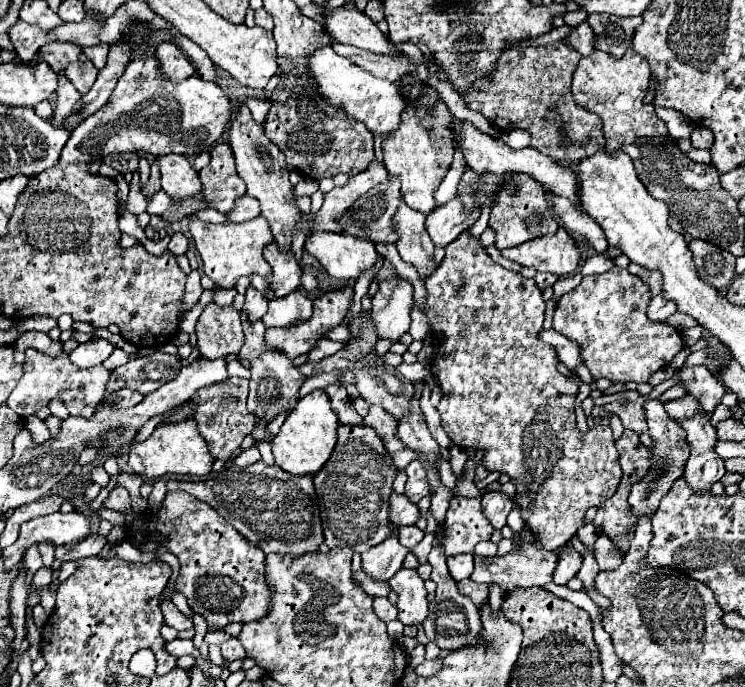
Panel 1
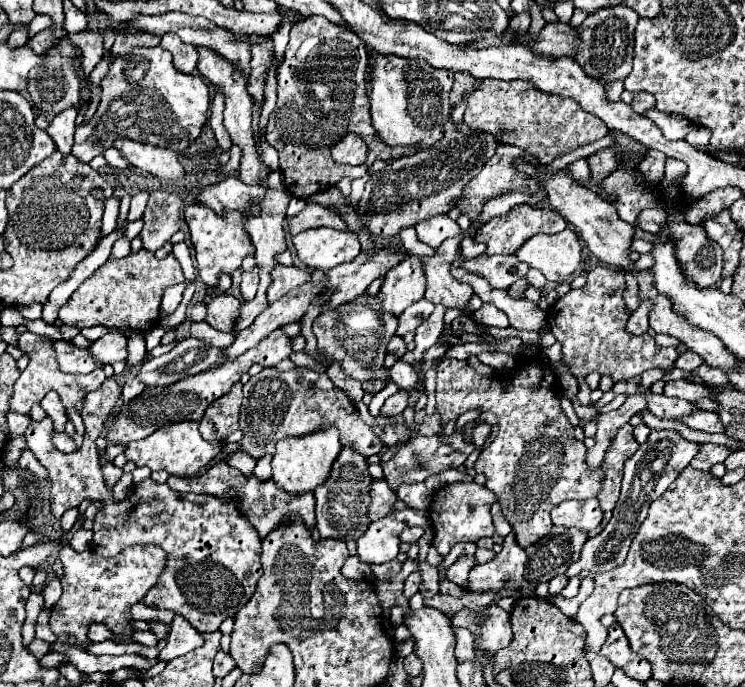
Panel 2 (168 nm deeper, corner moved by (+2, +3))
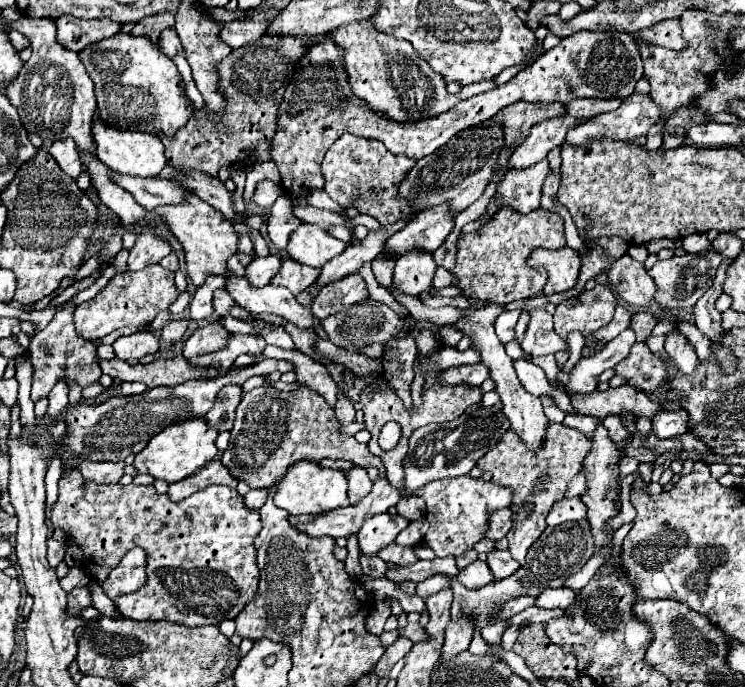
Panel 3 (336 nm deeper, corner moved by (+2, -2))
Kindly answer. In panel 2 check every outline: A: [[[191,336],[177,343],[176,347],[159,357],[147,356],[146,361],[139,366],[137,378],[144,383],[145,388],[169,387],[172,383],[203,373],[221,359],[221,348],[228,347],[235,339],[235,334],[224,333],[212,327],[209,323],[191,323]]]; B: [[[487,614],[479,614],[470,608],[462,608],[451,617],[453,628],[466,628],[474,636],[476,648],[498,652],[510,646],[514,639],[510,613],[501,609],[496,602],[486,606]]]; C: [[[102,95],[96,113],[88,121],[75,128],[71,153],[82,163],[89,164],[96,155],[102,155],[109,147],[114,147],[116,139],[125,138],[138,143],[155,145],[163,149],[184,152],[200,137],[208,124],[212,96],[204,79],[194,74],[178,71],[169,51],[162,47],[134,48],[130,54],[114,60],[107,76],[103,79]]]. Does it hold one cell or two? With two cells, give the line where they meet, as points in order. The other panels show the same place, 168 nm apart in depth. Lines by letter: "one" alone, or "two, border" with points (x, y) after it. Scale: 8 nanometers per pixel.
A: two, border (191, 336), (198, 338), (205, 344), (220, 348)
B: one
C: one

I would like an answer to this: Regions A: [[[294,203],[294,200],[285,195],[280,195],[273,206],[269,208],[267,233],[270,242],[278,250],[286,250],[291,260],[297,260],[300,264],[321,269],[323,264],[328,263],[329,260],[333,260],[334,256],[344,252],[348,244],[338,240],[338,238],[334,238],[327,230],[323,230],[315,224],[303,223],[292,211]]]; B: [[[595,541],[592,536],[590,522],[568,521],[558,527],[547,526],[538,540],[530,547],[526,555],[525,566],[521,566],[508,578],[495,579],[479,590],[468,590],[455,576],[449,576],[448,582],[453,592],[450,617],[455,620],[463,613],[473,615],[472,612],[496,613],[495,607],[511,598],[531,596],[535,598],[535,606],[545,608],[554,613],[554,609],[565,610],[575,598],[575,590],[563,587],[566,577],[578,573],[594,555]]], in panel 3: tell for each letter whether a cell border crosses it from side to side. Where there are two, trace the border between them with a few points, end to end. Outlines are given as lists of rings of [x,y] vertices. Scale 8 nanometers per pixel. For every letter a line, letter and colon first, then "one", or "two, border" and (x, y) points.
A: two, border (303, 223), (300, 223), (289, 234), (285, 249)
B: two, border (562, 587), (546, 588), (535, 598)

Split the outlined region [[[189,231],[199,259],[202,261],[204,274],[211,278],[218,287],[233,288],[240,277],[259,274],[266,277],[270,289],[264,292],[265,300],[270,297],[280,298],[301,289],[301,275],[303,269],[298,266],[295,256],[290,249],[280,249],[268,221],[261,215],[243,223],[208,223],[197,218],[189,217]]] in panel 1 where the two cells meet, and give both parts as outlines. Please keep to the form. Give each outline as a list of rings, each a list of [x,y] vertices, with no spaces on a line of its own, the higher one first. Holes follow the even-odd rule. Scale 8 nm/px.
[[[261,215],[243,223],[208,223],[189,217],[189,231],[199,259],[202,261],[204,274],[211,278],[218,287],[233,288],[240,277],[259,274],[268,277],[272,274],[271,266],[264,259],[264,247],[273,241],[273,234],[268,221]]]
[[[272,241],[264,247],[263,255],[272,270],[272,274],[266,277],[270,289],[263,293],[265,300],[270,301],[271,296],[280,298],[296,289],[301,289],[303,269],[296,263],[290,249],[280,249],[276,241]]]

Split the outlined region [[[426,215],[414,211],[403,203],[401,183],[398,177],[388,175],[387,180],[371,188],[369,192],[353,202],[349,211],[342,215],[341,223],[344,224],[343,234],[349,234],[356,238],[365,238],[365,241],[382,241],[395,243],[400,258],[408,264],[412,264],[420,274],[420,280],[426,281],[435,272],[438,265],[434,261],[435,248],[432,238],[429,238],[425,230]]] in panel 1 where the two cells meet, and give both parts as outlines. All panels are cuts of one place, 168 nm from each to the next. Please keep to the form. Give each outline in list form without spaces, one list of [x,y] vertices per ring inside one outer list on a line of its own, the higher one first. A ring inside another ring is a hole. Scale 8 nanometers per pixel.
[[[388,175],[387,180],[371,188],[369,192],[353,202],[349,211],[342,215],[341,223],[344,224],[343,234],[349,234],[356,238],[365,238],[365,241],[382,241],[386,243],[397,242],[397,232],[393,218],[400,204],[403,203],[403,193],[401,193],[401,183],[398,177]]]
[[[405,203],[400,204],[393,218],[398,254],[404,262],[416,268],[420,280],[423,281],[426,281],[439,265],[434,261],[436,247],[425,230],[425,219],[425,214],[414,211]]]

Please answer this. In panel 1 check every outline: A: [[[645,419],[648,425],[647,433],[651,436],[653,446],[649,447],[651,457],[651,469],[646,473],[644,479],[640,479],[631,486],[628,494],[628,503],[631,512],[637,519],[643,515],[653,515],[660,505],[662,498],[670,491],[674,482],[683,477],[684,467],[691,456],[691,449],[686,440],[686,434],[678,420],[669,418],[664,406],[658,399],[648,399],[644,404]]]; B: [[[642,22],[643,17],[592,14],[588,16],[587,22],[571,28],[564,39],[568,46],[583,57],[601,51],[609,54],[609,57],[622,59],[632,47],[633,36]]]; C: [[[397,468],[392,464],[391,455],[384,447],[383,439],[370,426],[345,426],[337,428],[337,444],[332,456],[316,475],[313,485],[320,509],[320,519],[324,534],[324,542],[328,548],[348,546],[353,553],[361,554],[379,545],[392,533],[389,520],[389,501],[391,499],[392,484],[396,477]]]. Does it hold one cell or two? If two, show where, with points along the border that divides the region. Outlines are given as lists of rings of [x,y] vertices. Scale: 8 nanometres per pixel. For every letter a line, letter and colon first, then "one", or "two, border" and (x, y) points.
A: one
B: two, border (587, 22), (593, 31), (593, 47), (596, 51)
C: one

